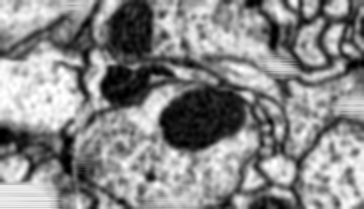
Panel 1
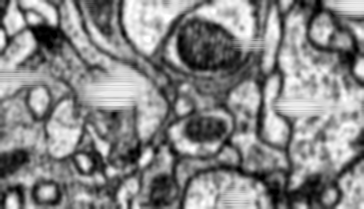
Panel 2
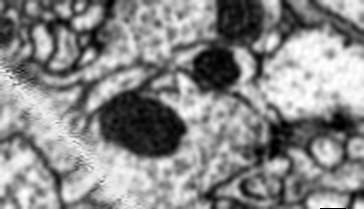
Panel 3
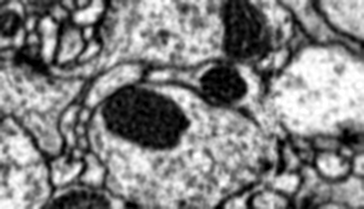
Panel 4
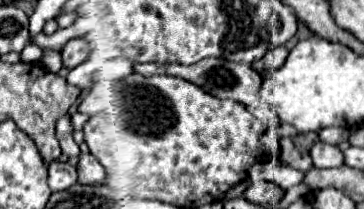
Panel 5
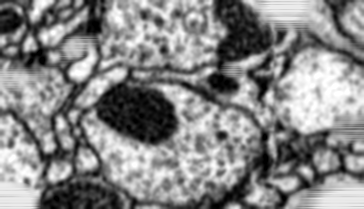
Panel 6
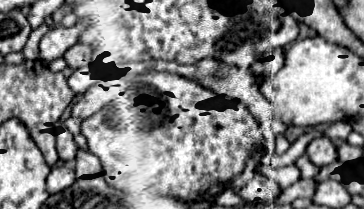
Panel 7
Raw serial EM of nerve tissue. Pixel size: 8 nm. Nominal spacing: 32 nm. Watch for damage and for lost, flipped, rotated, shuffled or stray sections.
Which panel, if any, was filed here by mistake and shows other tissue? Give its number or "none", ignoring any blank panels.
2

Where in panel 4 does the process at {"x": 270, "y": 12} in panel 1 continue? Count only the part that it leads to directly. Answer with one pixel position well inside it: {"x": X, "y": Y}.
{"x": 91, "y": 15}

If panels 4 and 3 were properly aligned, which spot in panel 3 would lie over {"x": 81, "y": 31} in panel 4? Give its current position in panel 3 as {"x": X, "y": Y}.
{"x": 77, "y": 37}

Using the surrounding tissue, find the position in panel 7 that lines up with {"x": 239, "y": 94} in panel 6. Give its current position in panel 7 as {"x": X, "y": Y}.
{"x": 236, "y": 86}

